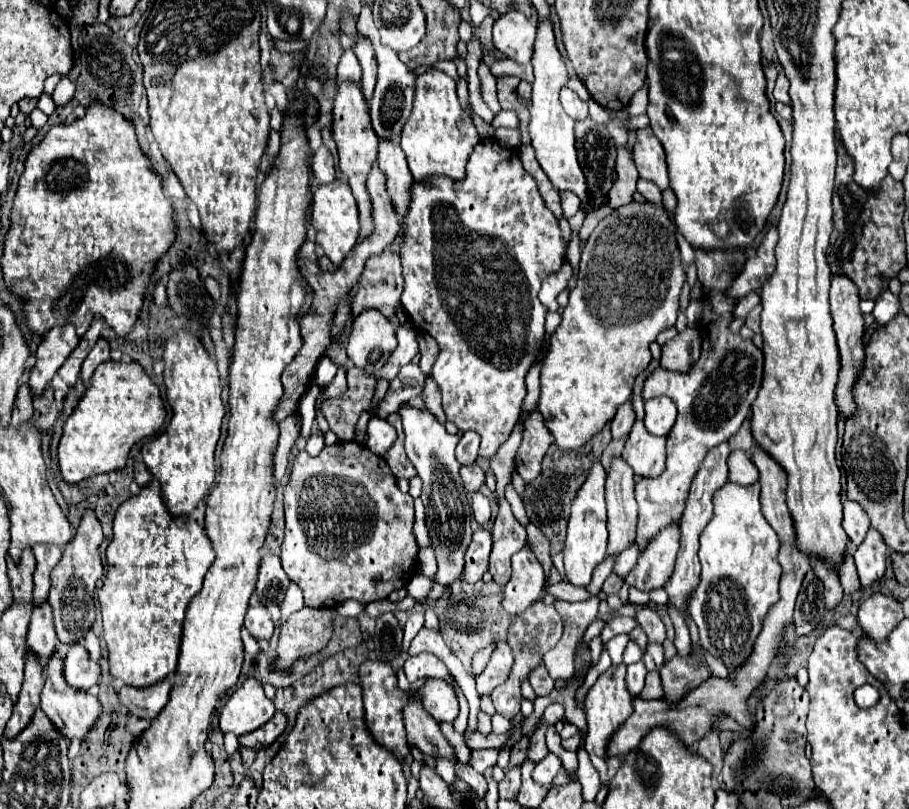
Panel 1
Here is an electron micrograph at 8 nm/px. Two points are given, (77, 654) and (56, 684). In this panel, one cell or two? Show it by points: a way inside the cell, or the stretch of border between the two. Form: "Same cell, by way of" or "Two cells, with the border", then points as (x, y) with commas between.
Two cells, with the border (64, 659), (63, 672), (64, 677), (67, 679), (68, 685), (71, 685), (74, 689), (84, 690), (85, 692), (88, 691)

